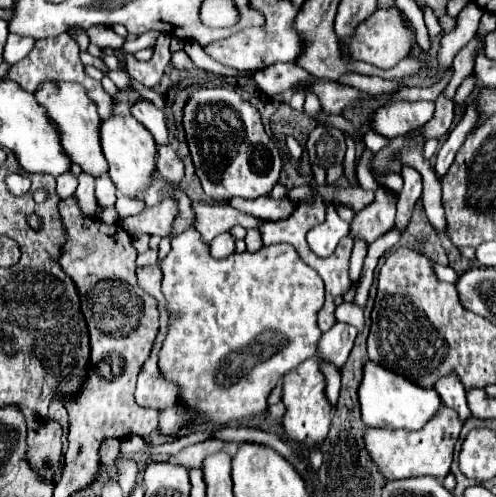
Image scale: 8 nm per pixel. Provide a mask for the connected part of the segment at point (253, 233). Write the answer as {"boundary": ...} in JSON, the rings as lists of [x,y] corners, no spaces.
{"boundary":[[[249,228],[249,230],[247,230],[245,242],[247,242],[247,250],[249,250],[249,252],[257,252],[257,250],[263,246],[261,234],[257,232],[257,228]]]}

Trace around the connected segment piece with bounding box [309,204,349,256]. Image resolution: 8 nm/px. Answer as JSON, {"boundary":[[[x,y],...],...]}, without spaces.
{"boundary":[[[329,204],[329,220],[325,220],[325,224],[315,226],[311,230],[309,246],[317,256],[331,256],[333,248],[337,246],[337,240],[345,238],[347,234],[349,234],[349,224],[341,220],[335,208]]]}

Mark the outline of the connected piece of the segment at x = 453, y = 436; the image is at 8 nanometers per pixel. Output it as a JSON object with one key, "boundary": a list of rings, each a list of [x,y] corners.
{"boundary":[[[441,408],[441,412],[417,432],[369,428],[365,432],[365,444],[373,462],[379,466],[381,474],[387,480],[401,480],[413,476],[433,476],[443,480],[449,474],[453,462],[453,446],[459,438],[461,426],[463,422],[459,420],[459,414],[453,408]]]}

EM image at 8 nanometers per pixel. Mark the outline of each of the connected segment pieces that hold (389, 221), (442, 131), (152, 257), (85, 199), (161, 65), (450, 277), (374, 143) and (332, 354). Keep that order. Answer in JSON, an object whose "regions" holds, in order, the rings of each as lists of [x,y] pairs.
{"regions":[[[[379,188],[375,192],[375,200],[355,214],[351,222],[351,236],[363,238],[369,244],[379,236],[383,236],[389,228],[393,228],[395,204],[397,204],[397,194],[387,188]]],[[[443,94],[437,96],[435,100],[437,108],[435,108],[435,114],[433,114],[433,120],[429,120],[429,124],[425,124],[421,130],[425,132],[425,138],[443,138],[449,128],[451,128],[451,122],[453,122],[453,100],[445,98]]],[[[148,249],[139,254],[136,259],[136,267],[143,267],[156,264],[158,262],[158,250]]],[[[85,172],[79,174],[79,186],[77,186],[75,196],[77,200],[81,200],[81,208],[85,208],[85,212],[95,216],[97,198],[95,198],[95,178],[91,174],[85,174]]],[[[161,34],[157,44],[155,44],[155,54],[149,62],[139,62],[133,56],[127,56],[127,72],[139,80],[143,86],[153,88],[155,84],[159,84],[159,80],[163,78],[163,72],[169,64],[171,52],[169,52],[169,42],[171,36],[169,34]]],[[[433,264],[433,274],[437,280],[443,280],[443,282],[455,282],[457,280],[457,272],[451,266]]],[[[369,130],[367,134],[363,134],[363,138],[365,138],[365,148],[367,148],[367,150],[371,150],[371,154],[373,154],[373,156],[375,156],[375,154],[379,154],[383,148],[387,148],[387,146],[389,146],[389,140],[387,140],[385,136],[377,134],[375,130]]],[[[335,324],[331,330],[327,330],[321,336],[317,358],[327,360],[327,362],[335,364],[337,368],[341,368],[341,364],[345,364],[351,348],[353,348],[355,336],[357,336],[357,328],[355,326]]]]}

